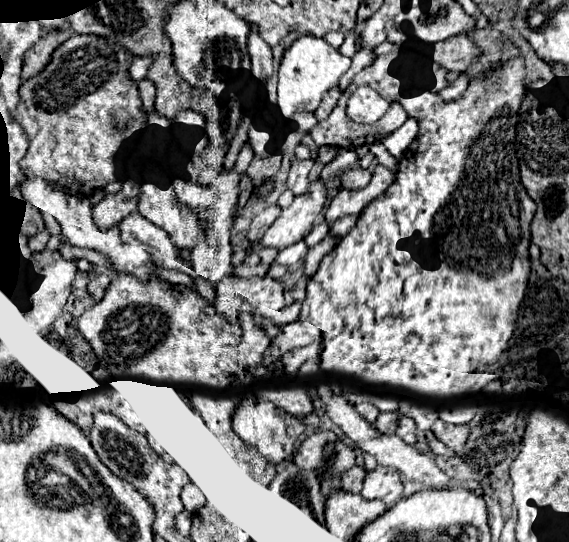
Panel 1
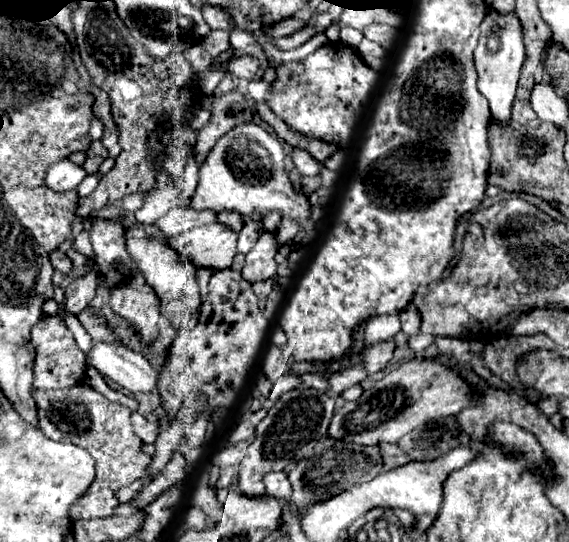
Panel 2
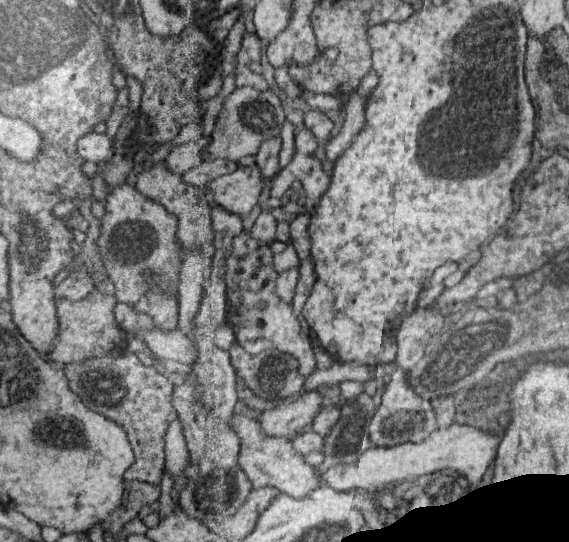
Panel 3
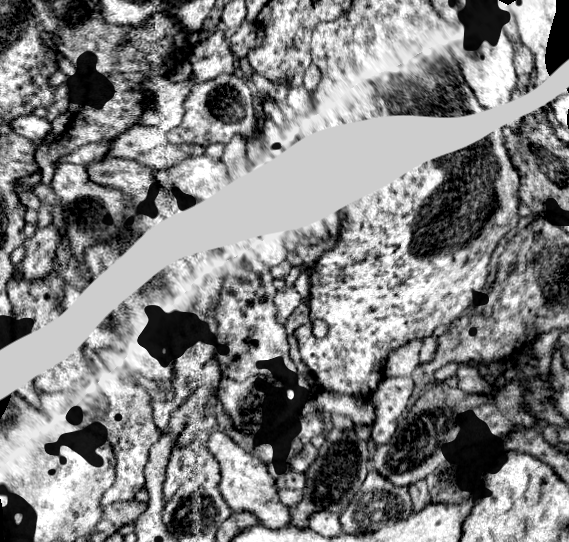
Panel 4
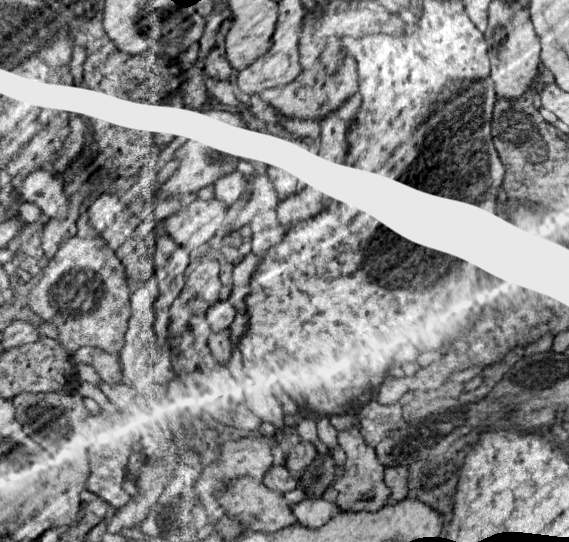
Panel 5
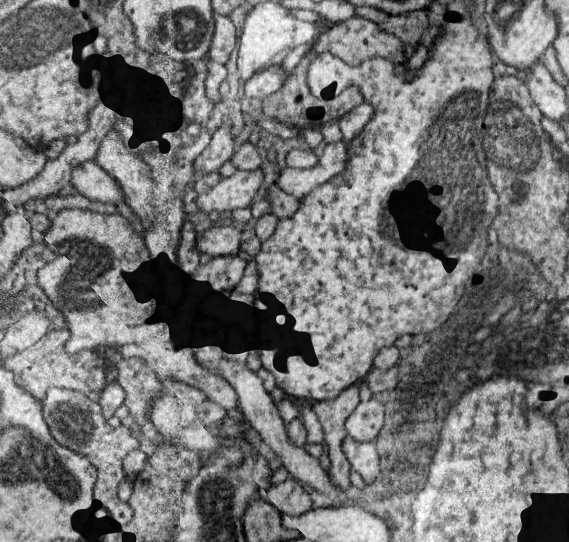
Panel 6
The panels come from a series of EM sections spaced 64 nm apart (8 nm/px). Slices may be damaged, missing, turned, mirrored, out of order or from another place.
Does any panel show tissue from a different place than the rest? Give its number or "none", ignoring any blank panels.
none

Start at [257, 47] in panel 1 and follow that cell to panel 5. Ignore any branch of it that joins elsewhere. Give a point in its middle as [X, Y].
[216, 66]

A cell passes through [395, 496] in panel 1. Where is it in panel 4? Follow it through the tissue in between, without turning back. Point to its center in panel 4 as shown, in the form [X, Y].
[327, 524]

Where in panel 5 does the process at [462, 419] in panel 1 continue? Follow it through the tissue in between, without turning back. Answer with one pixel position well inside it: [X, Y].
[375, 419]

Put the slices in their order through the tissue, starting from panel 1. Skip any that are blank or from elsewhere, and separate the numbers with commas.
1, 6, 5, 3, 4, 2

